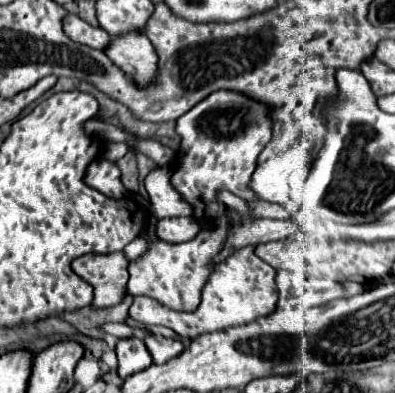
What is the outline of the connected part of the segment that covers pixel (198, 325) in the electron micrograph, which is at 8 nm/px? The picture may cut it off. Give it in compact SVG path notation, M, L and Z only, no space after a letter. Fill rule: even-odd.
M242 247L234 255L230 255L224 263L216 265L214 273L210 275L210 279L202 289L202 301L196 307L196 311L182 313L162 307L160 303L148 297L134 297L134 303L128 309L128 317L142 325L164 325L174 329L181 337L194 339L202 333L238 327L258 317L270 315L276 307L276 301L278 301L278 293L274 285L274 269L268 263L264 263L260 257L256 257L254 247Z

